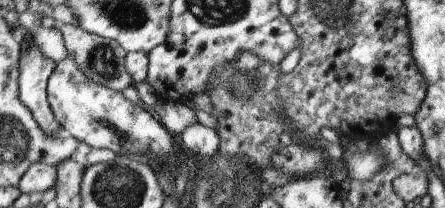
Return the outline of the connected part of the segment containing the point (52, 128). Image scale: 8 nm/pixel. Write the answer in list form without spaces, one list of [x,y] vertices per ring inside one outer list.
[[[28,32],[27,36],[19,41],[18,97],[20,103],[32,114],[41,132],[53,138],[60,124],[46,99],[46,80],[56,64],[41,54]]]

